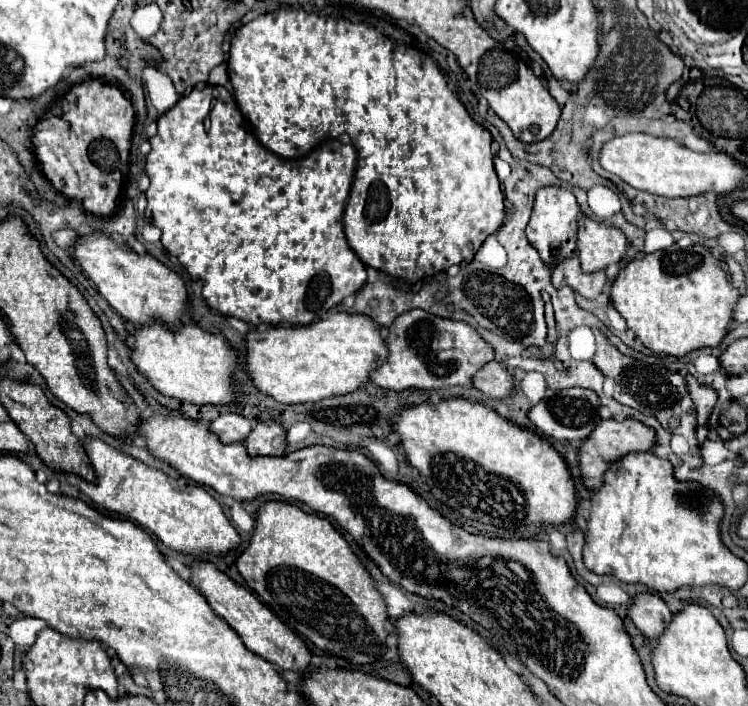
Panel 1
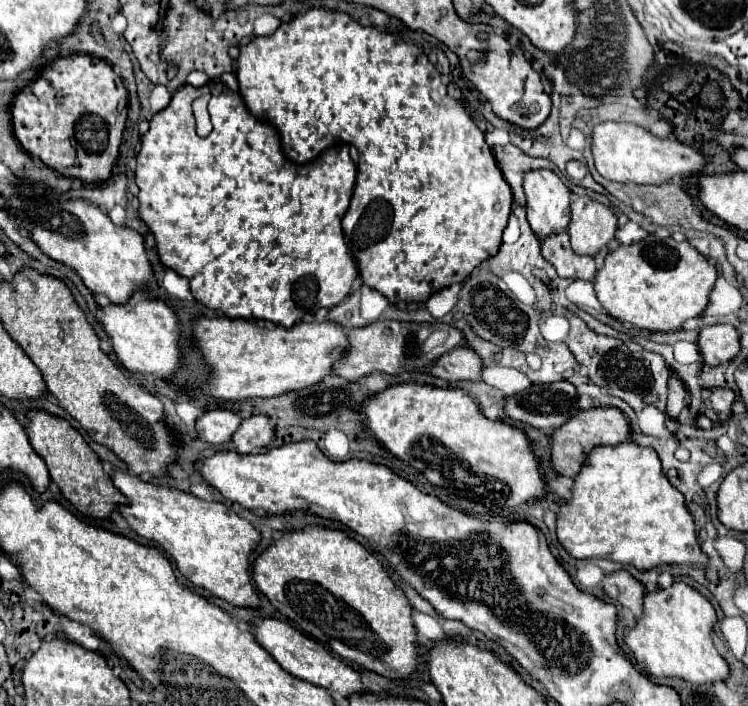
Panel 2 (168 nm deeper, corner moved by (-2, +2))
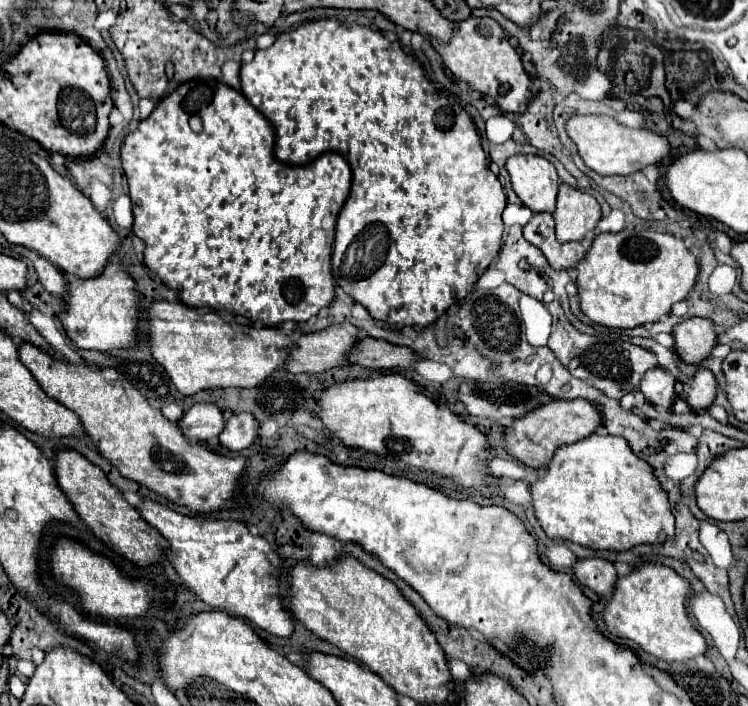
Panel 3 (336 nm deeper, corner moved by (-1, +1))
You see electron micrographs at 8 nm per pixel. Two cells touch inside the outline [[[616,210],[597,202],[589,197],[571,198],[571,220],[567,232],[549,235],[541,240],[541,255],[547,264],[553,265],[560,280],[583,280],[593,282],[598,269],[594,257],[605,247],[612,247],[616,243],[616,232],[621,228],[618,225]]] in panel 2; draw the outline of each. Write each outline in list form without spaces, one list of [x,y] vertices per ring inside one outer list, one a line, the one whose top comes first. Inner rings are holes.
[[[589,197],[571,198],[571,220],[567,231],[572,250],[594,258],[598,251],[616,243],[618,225],[616,210]]]
[[[567,232],[549,235],[541,240],[541,255],[547,264],[553,265],[560,280],[593,282],[598,269],[592,256],[578,255],[572,250]]]

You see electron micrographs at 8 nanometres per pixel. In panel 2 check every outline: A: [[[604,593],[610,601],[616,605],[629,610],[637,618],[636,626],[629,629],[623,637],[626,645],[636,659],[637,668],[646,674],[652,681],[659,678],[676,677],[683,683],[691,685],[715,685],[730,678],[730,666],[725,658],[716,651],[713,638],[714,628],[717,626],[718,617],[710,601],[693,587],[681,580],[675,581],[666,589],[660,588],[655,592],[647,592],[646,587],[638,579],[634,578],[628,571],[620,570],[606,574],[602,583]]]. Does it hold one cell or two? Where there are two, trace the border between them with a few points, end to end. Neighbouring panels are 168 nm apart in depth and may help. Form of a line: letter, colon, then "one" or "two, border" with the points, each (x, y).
A: two, border (647, 592), (642, 599), (642, 613), (637, 618)

